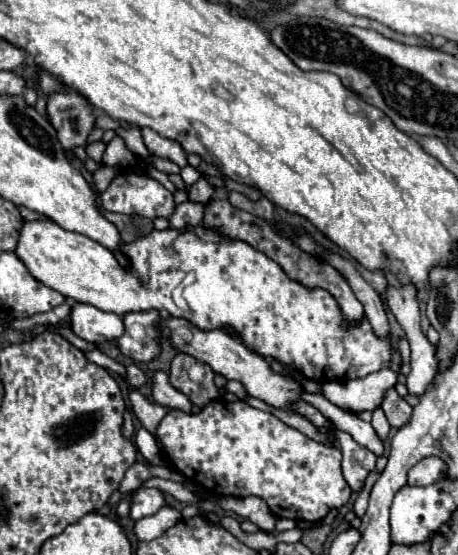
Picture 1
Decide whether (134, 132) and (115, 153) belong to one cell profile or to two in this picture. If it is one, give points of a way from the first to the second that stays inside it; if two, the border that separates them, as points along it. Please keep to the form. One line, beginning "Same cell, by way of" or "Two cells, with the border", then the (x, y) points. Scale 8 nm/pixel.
Two cells, with the border (117, 135), (123, 137), (125, 143), (127, 144), (127, 147), (129, 147), (129, 149), (133, 153), (135, 153), (136, 156), (138, 156), (139, 160)

